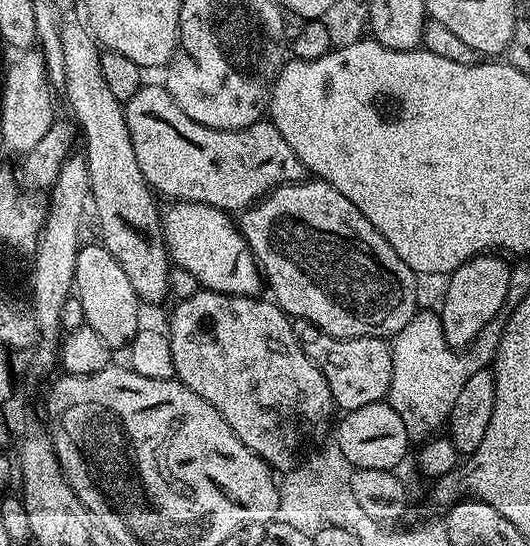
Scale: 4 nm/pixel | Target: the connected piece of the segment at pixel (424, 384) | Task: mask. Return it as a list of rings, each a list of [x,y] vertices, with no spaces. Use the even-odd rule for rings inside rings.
[[[416,310],[411,319],[409,335],[407,331],[398,331],[390,340],[391,356],[396,369],[403,367],[403,342],[411,335],[411,379],[396,377],[391,380],[391,388],[387,390],[386,402],[405,421],[408,436],[430,436],[439,426],[446,424],[451,417],[453,401],[461,394],[465,381],[473,377],[473,373],[484,370],[499,352],[499,342],[503,336],[505,323],[502,318],[489,321],[470,347],[459,350],[449,345],[445,339],[443,326],[434,310]]]

